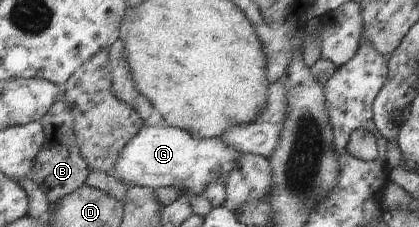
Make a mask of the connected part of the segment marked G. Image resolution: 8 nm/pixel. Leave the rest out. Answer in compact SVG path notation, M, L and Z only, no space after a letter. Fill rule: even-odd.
M144 125L138 134L122 147L118 162L110 174L126 188L130 186L152 190L173 188L187 195L202 196L206 183L214 179L224 179L240 155L232 147L224 145L219 137L194 139L186 131L169 125L163 127Z

